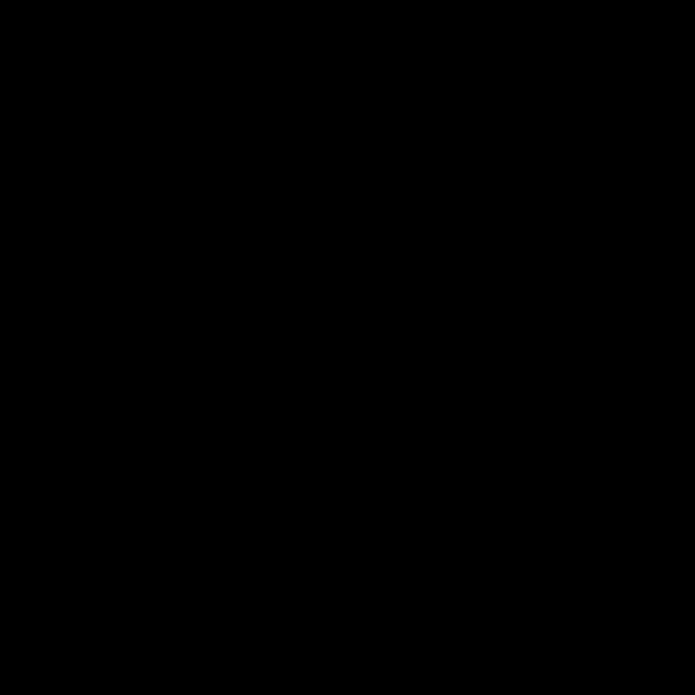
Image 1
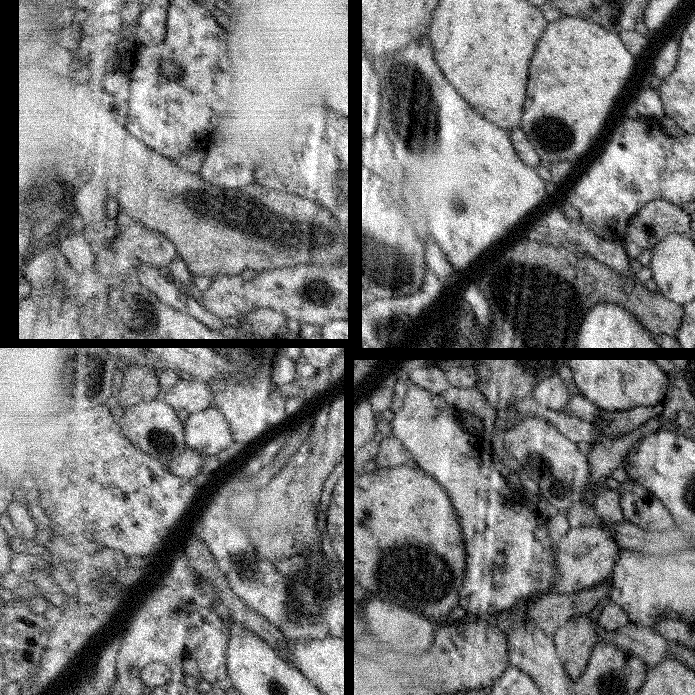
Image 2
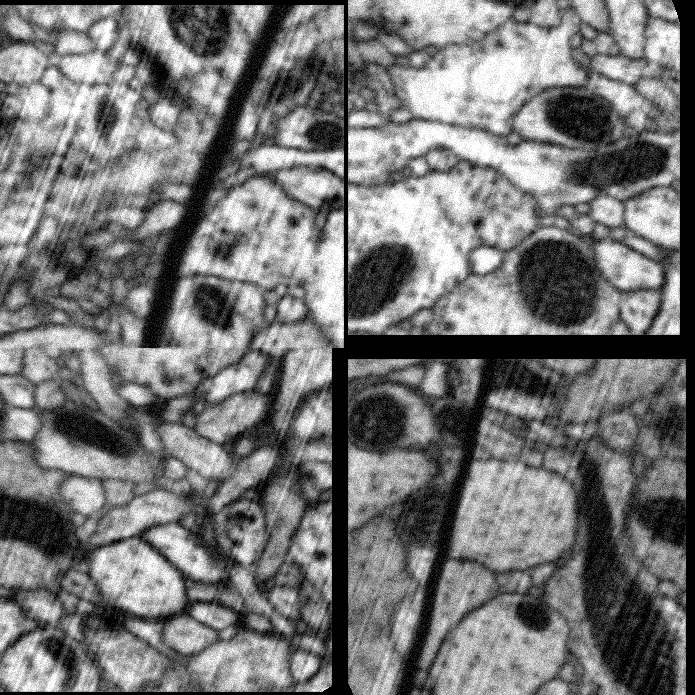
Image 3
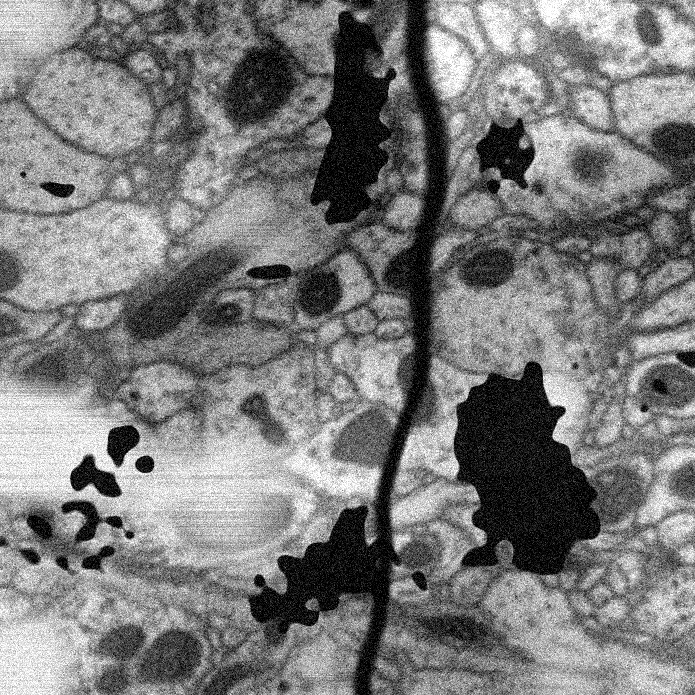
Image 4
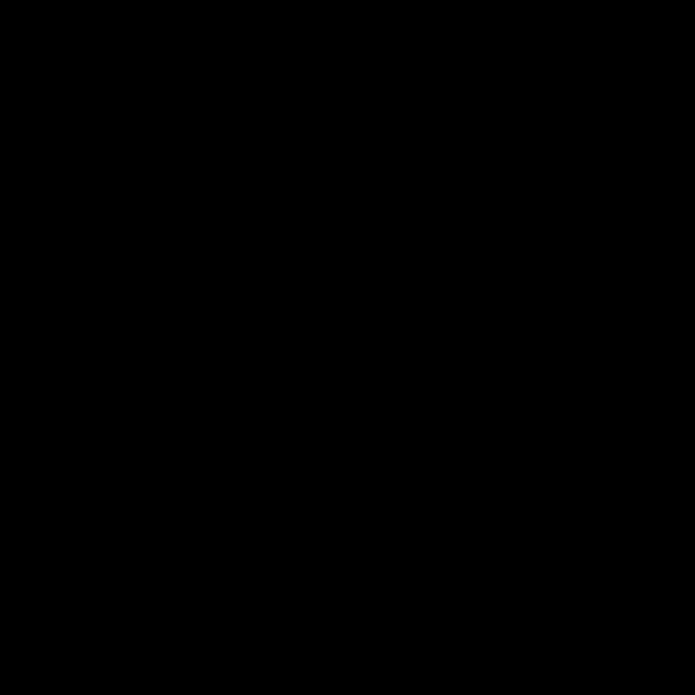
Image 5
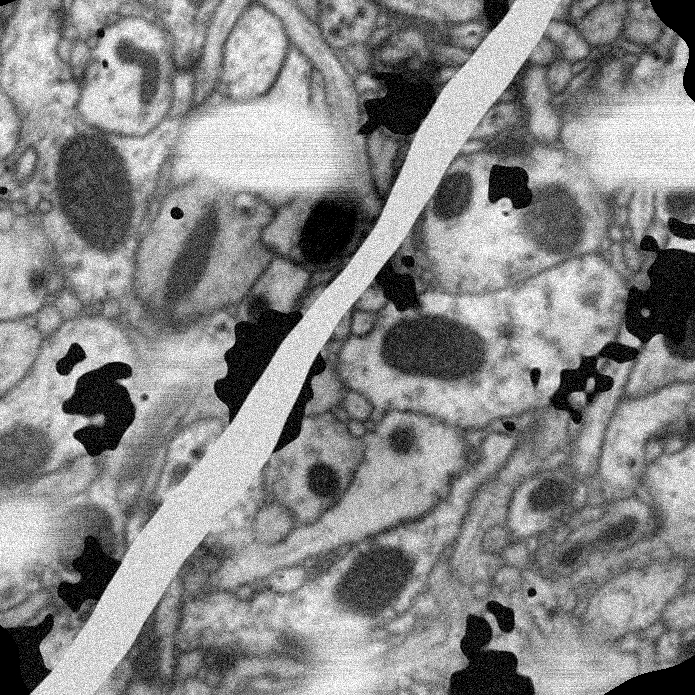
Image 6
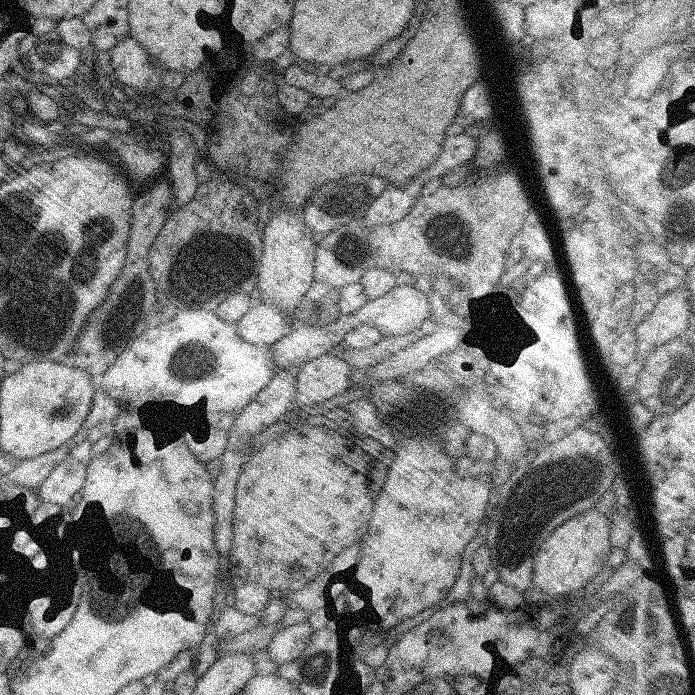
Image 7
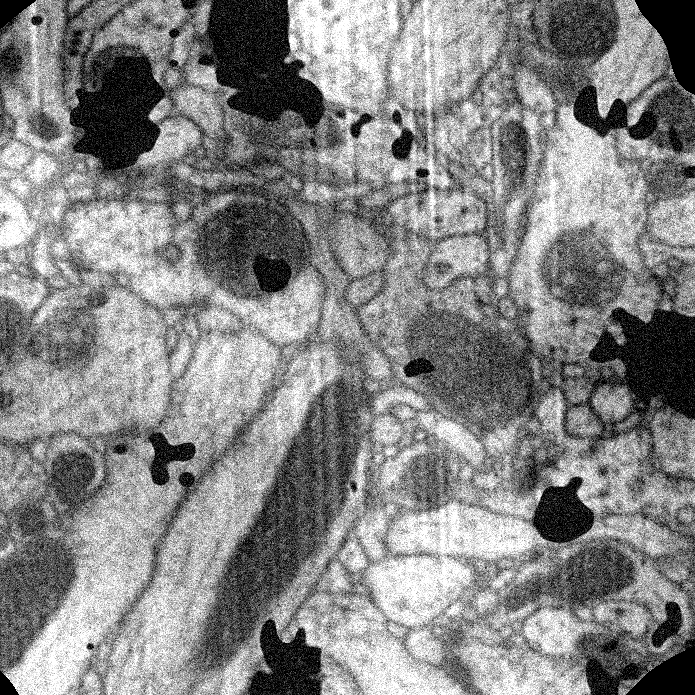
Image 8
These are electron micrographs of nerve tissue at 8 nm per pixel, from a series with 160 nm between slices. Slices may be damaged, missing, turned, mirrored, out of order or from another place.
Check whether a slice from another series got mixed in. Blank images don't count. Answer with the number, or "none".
8

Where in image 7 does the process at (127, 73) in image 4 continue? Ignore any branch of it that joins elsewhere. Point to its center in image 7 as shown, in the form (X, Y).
(172, 13)

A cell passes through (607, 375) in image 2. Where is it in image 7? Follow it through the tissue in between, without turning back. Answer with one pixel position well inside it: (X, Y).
(41, 406)

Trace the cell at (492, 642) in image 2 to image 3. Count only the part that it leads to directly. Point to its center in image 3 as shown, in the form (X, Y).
(639, 308)

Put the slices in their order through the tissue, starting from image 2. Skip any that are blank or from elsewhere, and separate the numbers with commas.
2, 3, 6, 4, 7

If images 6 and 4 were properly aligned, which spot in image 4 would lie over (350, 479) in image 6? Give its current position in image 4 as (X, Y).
(295, 435)

